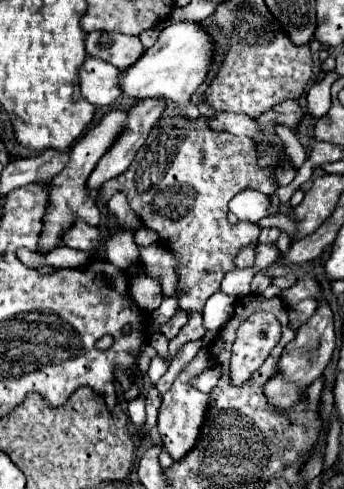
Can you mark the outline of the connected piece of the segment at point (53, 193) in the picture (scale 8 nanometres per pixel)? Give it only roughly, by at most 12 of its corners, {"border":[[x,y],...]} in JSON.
{"border":[[109,111],[71,149],[51,181],[39,253],[47,255],[83,219],[101,211],[85,183],[125,125]]}

